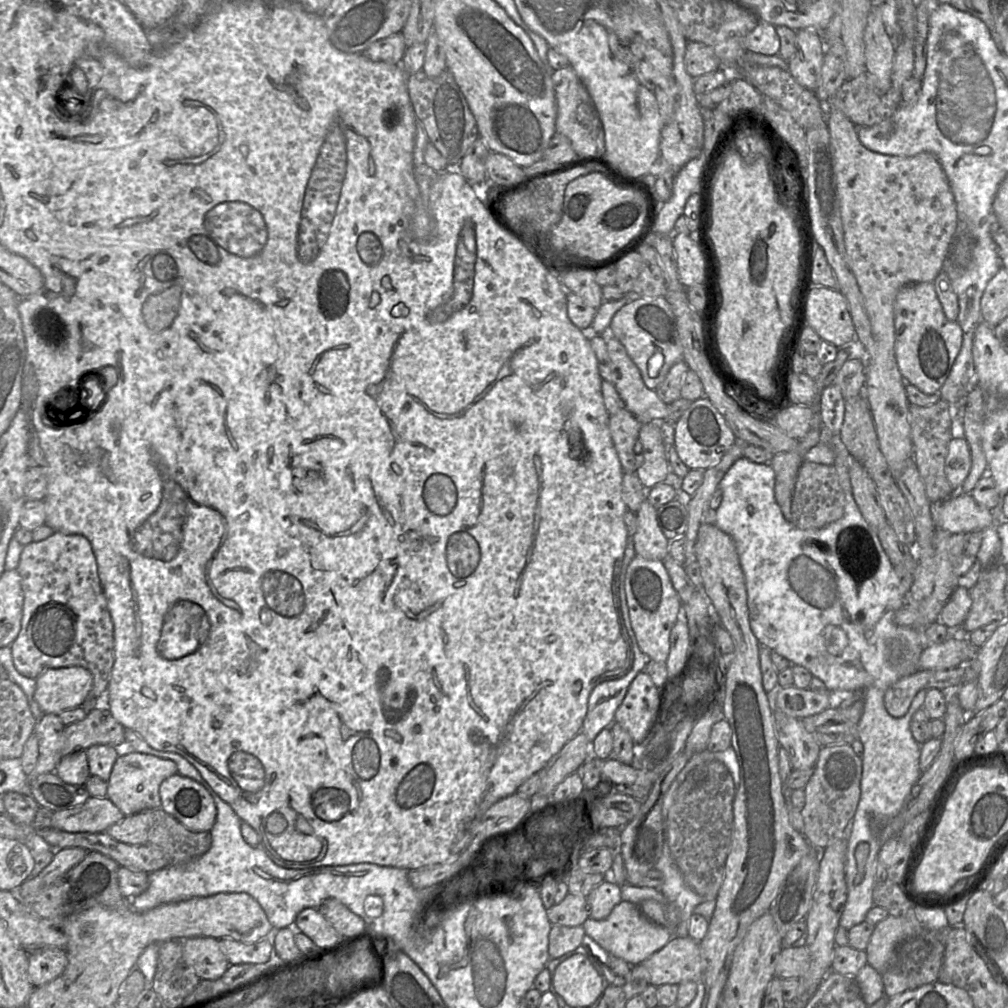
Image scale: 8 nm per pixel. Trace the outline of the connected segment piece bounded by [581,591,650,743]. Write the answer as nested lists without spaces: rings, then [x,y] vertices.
[[[620,591],[620,611],[632,644],[634,662],[631,670],[625,676],[603,681],[590,693],[588,711],[581,730],[590,743],[604,728],[609,728],[614,722],[615,713],[624,700],[630,684],[638,673],[645,671],[650,661],[649,657],[641,651],[632,629],[624,591]]]

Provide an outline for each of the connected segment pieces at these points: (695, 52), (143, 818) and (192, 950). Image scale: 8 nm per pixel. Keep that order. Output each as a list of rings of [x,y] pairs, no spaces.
[[[689,41],[684,55],[685,70],[695,79],[721,69],[721,62],[713,49],[704,43]]]
[[[144,810],[124,817],[122,821],[110,826],[104,832],[122,843],[144,845],[147,844],[148,833],[152,825],[153,811]]]
[[[192,937],[183,942],[183,958],[201,980],[220,978],[229,962],[217,939]]]

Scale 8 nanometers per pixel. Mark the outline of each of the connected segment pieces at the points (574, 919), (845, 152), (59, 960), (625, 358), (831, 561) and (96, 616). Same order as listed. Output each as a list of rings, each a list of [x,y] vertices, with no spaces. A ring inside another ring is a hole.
[[[568,893],[560,904],[547,910],[547,916],[552,925],[583,926],[590,918],[586,897]]]
[[[834,96],[824,102],[835,162],[846,253],[864,298],[873,336],[872,346],[867,346],[865,350],[864,396],[875,425],[880,450],[896,481],[914,458],[906,382],[895,358],[894,300],[905,285],[933,282],[941,272],[958,231],[956,202],[948,178],[932,153],[921,152],[915,156],[904,157],[870,151],[860,142],[857,126],[835,104]]]
[[[49,948],[29,954],[28,976],[35,987],[42,986],[58,976],[66,969],[68,957],[60,948]]]
[[[607,335],[609,357],[617,370],[615,388],[629,410],[641,423],[668,421],[668,404],[644,383],[642,374],[625,346]]]
[[[741,457],[730,467],[724,477],[719,483],[719,488],[722,490],[722,502],[718,509],[713,512],[713,522],[722,531],[727,533],[734,541],[739,555],[740,564],[745,576],[747,589],[747,602],[749,610],[750,627],[761,646],[766,646],[771,650],[776,651],[788,659],[792,665],[800,665],[808,669],[813,676],[818,677],[826,686],[826,689],[831,693],[861,693],[864,699],[863,714],[857,723],[858,739],[864,746],[862,755],[862,778],[861,778],[861,796],[853,817],[853,820],[848,829],[847,837],[847,852],[845,862],[845,878],[847,884],[847,900],[843,913],[839,920],[839,925],[849,930],[855,925],[865,921],[868,911],[873,907],[873,889],[876,884],[876,864],[877,856],[880,850],[879,838],[873,833],[871,828],[871,815],[882,815],[886,818],[895,817],[909,795],[912,787],[915,785],[921,775],[919,766],[921,744],[919,744],[913,737],[910,722],[914,713],[921,707],[927,694],[928,689],[920,690],[914,697],[907,713],[895,718],[891,716],[885,707],[884,696],[887,689],[895,682],[903,677],[909,676],[919,670],[919,659],[925,648],[928,647],[928,640],[923,632],[912,626],[899,626],[895,623],[895,613],[906,602],[904,588],[902,587],[899,578],[894,571],[894,566],[891,563],[889,556],[882,547],[882,544],[877,536],[876,530],[872,529],[865,518],[863,517],[854,497],[852,489],[845,489],[841,487],[844,494],[844,512],[841,518],[830,523],[829,525],[819,529],[800,529],[792,522],[788,521],[776,499],[775,499],[775,472],[771,464],[758,464],[750,461],[746,457]]]
[[[54,532],[44,540],[24,546],[16,570],[21,578],[24,600],[21,628],[11,644],[15,668],[23,676],[37,679],[47,669],[83,667],[91,672],[93,685],[82,707],[89,709],[102,704],[114,664],[114,626],[91,543],[81,534]]]

